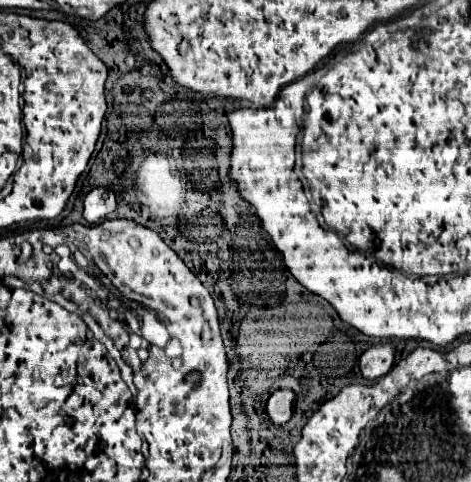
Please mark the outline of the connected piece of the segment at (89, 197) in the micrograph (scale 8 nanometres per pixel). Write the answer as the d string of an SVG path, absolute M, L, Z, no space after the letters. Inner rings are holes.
M95 187L85 195L85 207L83 207L83 217L87 223L97 223L105 219L113 209L115 209L115 193L105 189L105 187Z

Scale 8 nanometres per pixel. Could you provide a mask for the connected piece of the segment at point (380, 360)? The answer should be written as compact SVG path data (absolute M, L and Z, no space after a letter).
M385 343L383 347L369 347L361 355L359 367L365 379L379 379L389 373L389 369L393 367L393 361L395 361L395 345Z

